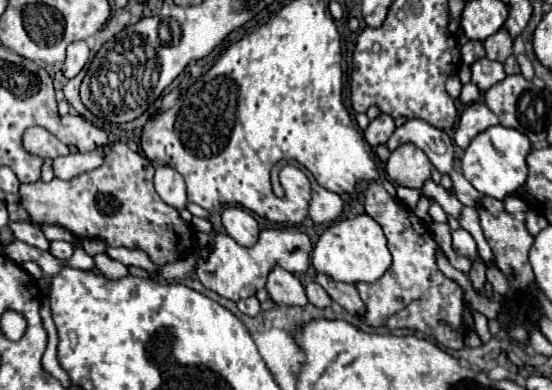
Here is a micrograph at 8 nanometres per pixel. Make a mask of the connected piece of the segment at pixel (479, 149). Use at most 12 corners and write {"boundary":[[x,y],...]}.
{"boundary":[[496,125],[474,137],[462,173],[486,197],[524,185],[532,143]]}

